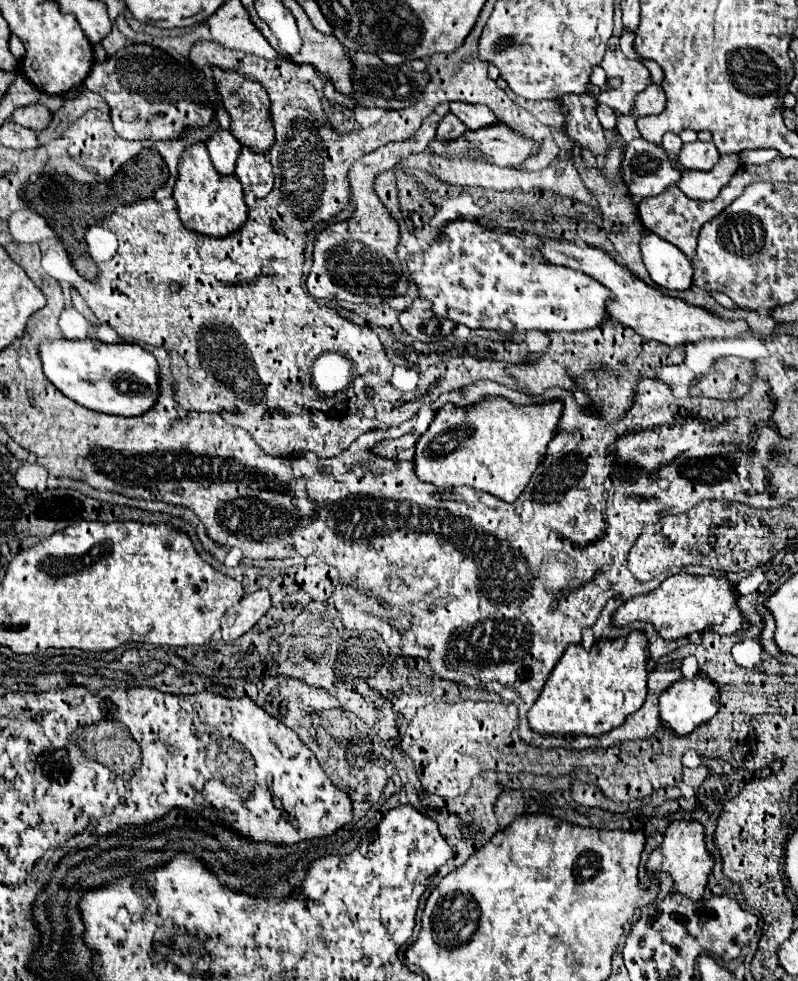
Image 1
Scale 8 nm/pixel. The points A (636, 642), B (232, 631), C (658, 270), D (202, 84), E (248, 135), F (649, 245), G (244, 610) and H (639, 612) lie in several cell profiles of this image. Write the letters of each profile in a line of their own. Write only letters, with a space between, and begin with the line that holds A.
A
B G
C F
D
E
H

